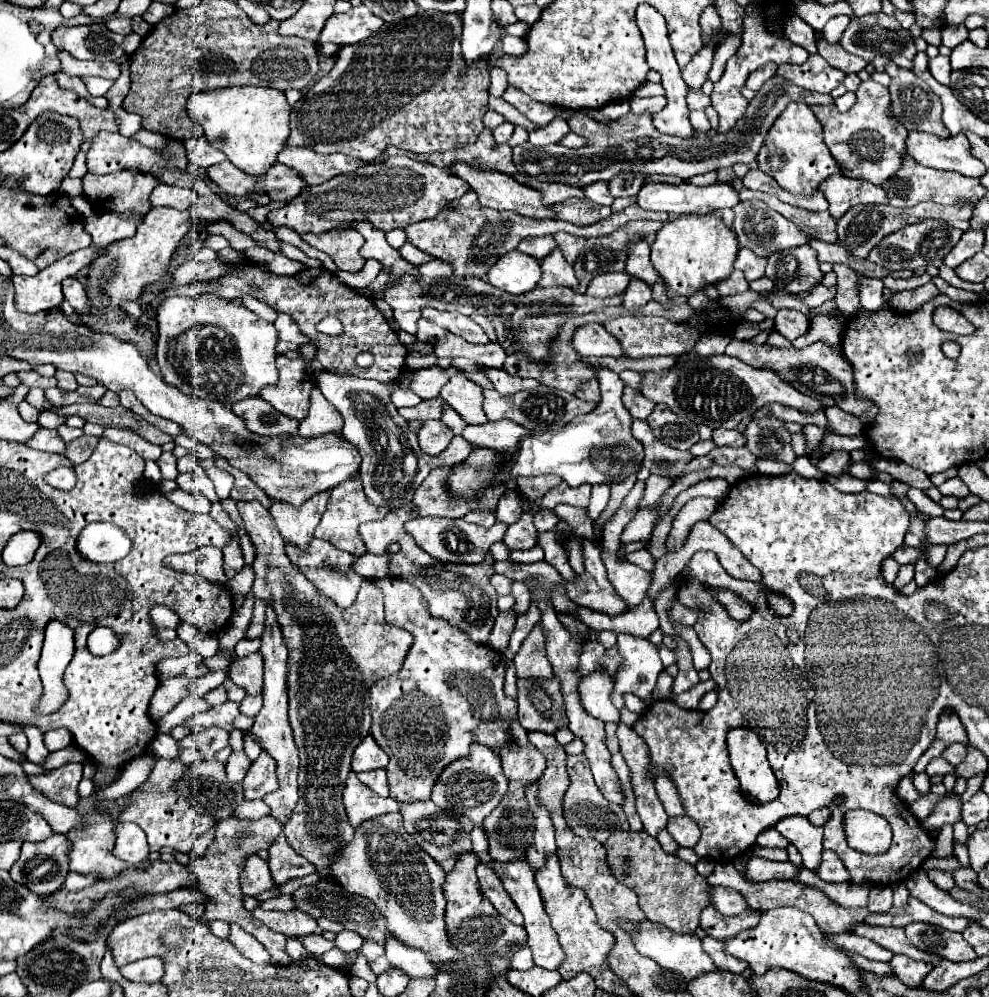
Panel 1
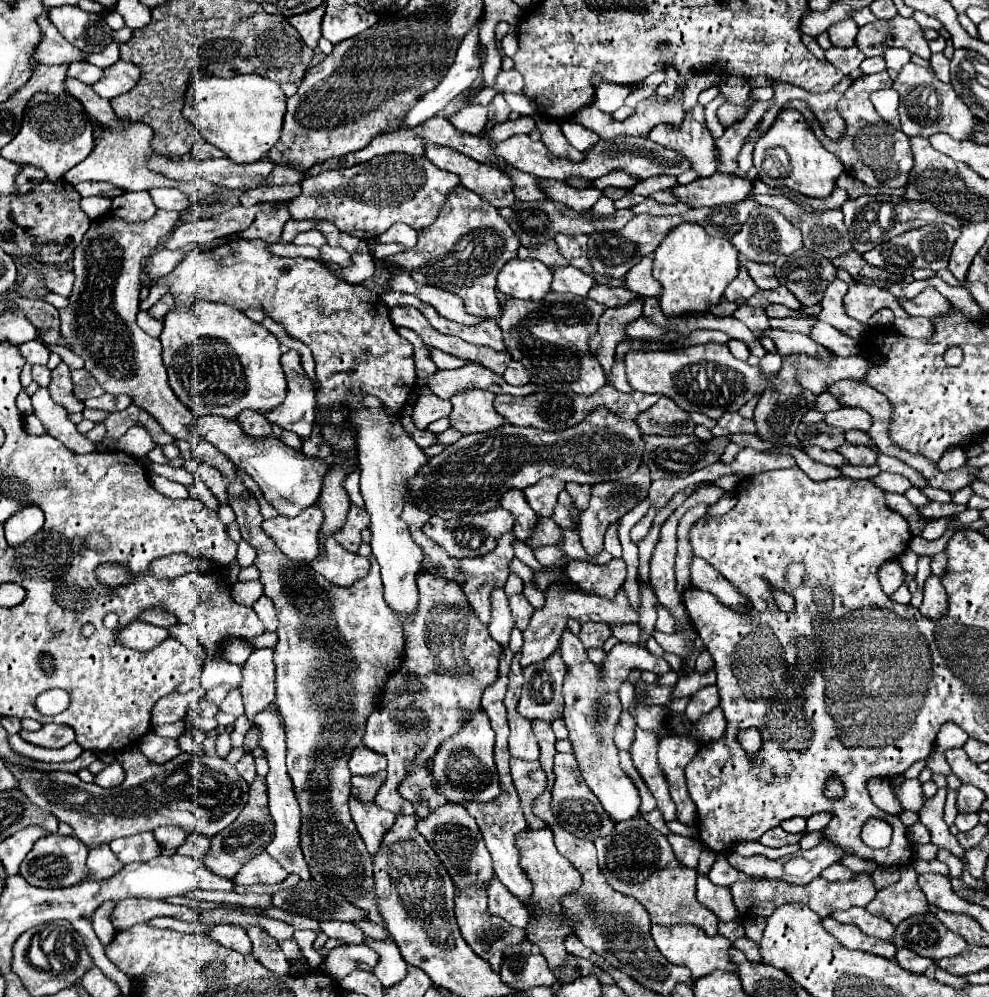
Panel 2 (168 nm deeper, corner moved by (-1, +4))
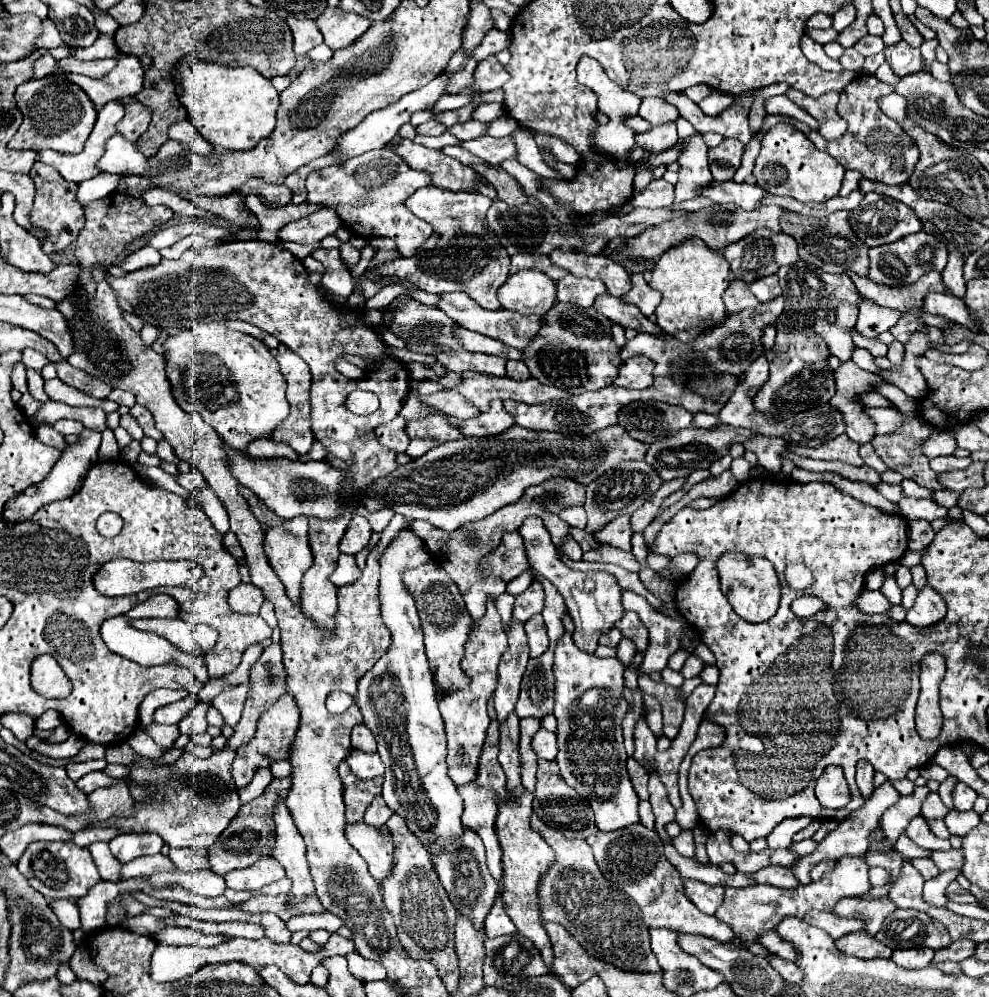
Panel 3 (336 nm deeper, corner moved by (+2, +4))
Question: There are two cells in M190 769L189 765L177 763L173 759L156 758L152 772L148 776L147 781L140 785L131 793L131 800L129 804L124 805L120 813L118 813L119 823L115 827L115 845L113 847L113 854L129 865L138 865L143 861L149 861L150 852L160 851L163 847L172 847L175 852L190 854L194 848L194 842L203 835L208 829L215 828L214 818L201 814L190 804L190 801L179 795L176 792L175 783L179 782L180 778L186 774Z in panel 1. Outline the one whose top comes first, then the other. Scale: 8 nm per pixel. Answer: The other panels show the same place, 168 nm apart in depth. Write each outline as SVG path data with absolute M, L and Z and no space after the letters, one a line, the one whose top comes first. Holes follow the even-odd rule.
M156 758L152 772L147 781L131 793L129 804L124 805L118 813L119 822L135 823L146 833L147 843L152 851L160 851L163 847L172 847L175 852L190 854L194 842L208 829L215 828L214 818L201 814L190 804L190 801L176 792L175 783L190 769L189 765L177 763L173 759Z
M119 822L115 827L115 845L113 854L129 865L138 865L149 861L150 849L146 833L142 828L130 822Z

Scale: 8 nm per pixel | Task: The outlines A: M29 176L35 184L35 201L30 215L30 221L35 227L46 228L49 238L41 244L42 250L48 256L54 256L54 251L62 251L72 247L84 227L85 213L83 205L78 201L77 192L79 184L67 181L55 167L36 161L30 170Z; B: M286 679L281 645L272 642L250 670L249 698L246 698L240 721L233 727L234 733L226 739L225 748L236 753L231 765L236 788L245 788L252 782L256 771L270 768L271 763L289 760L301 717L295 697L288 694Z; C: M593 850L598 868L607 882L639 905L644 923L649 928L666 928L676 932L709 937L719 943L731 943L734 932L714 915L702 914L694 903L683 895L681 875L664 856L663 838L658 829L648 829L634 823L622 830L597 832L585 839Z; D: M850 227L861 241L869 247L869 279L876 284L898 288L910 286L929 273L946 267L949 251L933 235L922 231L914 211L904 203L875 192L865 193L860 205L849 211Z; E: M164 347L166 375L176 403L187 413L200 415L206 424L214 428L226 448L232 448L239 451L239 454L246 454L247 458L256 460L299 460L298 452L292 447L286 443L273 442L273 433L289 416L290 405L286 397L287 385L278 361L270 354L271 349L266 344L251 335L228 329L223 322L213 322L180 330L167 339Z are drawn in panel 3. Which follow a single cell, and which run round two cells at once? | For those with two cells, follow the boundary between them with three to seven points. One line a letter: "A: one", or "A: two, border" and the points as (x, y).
A: one
B: two, border (287, 694), (279, 698), (257, 720), (253, 736), (235, 752)
C: one
D: two, border (921, 230), (902, 236), (892, 242), (869, 248)
E: two, border (272, 438), (253, 441), (245, 449), (246, 453)

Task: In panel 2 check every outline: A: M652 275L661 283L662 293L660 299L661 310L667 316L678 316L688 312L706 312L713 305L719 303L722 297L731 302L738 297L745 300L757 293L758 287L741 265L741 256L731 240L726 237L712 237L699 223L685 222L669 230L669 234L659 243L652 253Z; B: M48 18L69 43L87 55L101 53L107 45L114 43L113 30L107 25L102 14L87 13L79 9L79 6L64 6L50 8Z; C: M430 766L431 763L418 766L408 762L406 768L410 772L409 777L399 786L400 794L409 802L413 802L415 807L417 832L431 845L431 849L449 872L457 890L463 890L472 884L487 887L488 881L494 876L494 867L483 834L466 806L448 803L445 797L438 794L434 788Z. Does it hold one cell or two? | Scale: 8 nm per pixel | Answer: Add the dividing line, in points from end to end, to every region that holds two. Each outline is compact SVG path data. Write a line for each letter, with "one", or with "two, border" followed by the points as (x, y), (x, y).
A: two, border (740, 264), (737, 274), (726, 285), (723, 296)
B: one
C: two, border (447, 803), (436, 806), (426, 815), (416, 818)

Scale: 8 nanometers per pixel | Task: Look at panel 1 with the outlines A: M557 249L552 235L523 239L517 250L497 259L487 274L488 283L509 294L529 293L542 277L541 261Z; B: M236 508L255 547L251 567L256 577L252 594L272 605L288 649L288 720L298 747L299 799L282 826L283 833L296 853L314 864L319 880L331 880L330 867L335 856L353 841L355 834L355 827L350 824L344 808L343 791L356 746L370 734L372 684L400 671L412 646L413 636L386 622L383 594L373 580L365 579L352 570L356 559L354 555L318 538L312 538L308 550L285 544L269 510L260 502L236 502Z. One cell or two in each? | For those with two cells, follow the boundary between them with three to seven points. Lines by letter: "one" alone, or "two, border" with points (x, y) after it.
A: two, border (516, 250), (529, 254), (540, 262)
B: two, border (286, 544), (289, 560), (321, 594), (340, 607), (349, 606), (354, 601), (364, 577)

